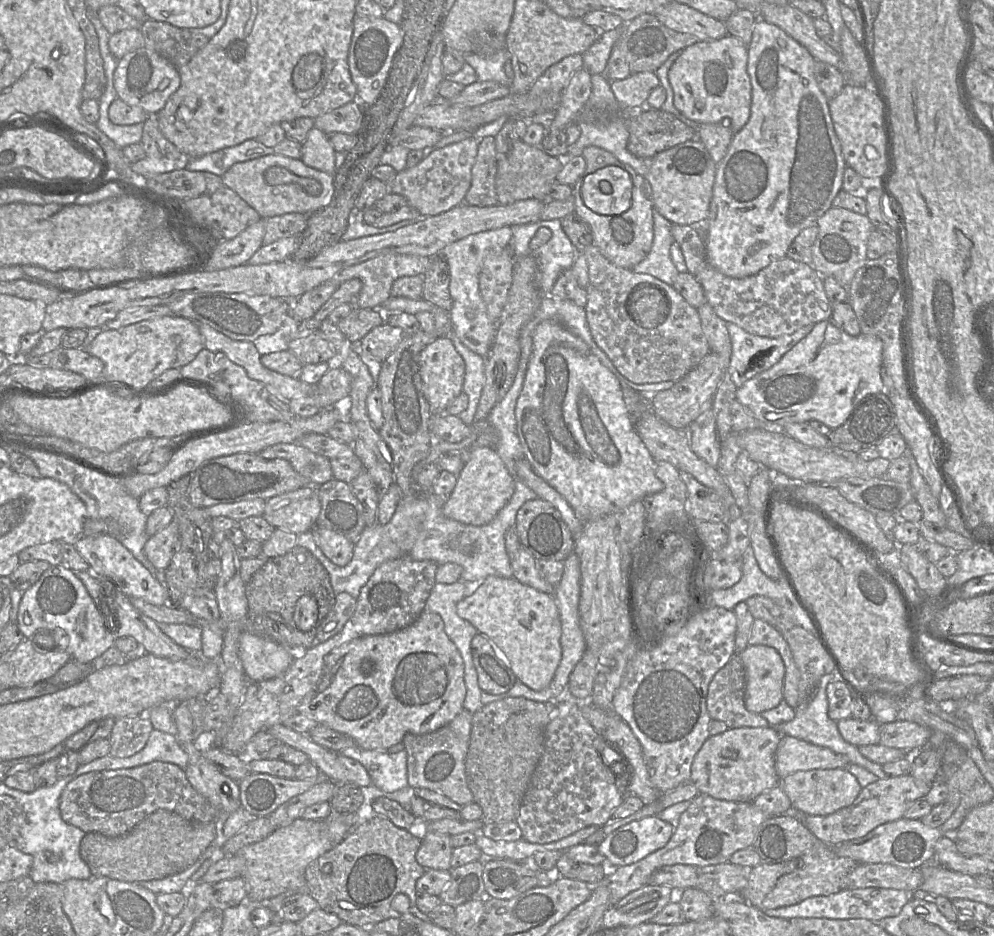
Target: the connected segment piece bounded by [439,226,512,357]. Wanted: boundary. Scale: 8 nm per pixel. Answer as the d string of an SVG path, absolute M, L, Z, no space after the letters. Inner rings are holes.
M510 226L486 230L468 235L446 245L439 253L449 267L449 293L452 307L449 311L452 329L461 342L476 354L485 357L495 338L495 325L490 320L487 306L479 289L479 274L483 261L495 247L508 247L512 238Z

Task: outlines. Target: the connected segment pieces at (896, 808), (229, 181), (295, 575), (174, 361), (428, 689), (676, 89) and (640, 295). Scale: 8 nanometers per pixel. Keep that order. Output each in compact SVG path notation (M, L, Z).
M910 773L902 776L889 776L884 779L879 778L877 781L862 788L858 797L850 806L842 808L832 814L826 816L813 816L795 812L795 815L798 816L798 819L802 822L802 824L822 843L832 847L837 847L844 842L867 835L873 829L882 824L904 817L905 812L908 810L911 804L919 798L925 797L931 786L932 784L915 779Z
M269 154L249 161L232 165L222 176L224 186L233 190L241 199L252 207L261 218L266 219L288 213L309 214L323 207L328 196L333 192L333 175L306 166L300 159Z
M295 547L284 555L266 559L246 584L245 593L248 602L245 629L293 652L302 652L316 644L317 632L336 597L329 573L303 547Z
M171 315L144 320L119 329L103 329L91 342L87 351L104 363L102 378L97 380L107 383L123 383L140 393L149 388L152 380L168 369L180 369L190 363L204 349L203 337L195 322L190 319Z
M424 611L413 624L406 628L389 634L363 636L343 644L329 653L324 659L323 673L318 687L314 692L310 692L306 696L305 701L300 705L299 714L313 719L318 725L328 726L333 730L350 736L354 739L357 746L364 750L388 752L392 746L403 743L403 739L407 734L428 734L449 724L464 709L466 693L464 661L459 650L445 633L444 622L440 615L435 612Z
M729 34L719 40L699 41L685 48L668 72L674 106L698 124L728 120L728 126L736 134L751 114L752 86L747 63L748 46Z
M595 245L588 246L582 253L587 260L589 277L584 307L587 324L594 341L621 375L636 384L678 381L710 352L697 309L671 285L654 276L616 266Z

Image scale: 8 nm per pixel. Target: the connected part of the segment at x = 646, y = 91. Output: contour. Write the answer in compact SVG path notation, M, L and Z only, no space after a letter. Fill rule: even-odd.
M655 72L631 74L625 79L610 82L611 90L621 110L638 111L646 108L646 101L660 81Z

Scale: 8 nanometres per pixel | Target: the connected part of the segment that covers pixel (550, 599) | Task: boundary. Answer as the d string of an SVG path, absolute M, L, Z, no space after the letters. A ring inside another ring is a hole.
M488 576L478 584L473 594L458 602L456 609L462 619L471 623L479 634L486 636L493 643L509 664L517 681L534 691L544 690L550 685L562 658L561 619L553 595L524 585L514 577Z

